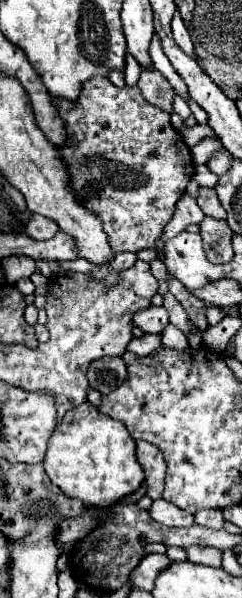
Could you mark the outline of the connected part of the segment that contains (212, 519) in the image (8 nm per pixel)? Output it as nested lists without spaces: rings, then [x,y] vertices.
[[[201,509],[195,513],[195,521],[197,521],[197,525],[221,529],[223,527],[223,513],[217,509]]]

